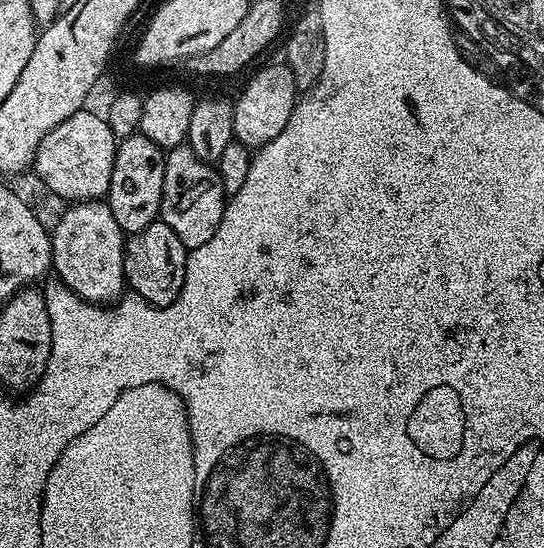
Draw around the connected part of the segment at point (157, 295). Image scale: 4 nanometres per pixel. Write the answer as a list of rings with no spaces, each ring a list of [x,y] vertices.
[[[162,221],[145,225],[145,229],[141,229],[136,235],[127,235],[123,244],[123,277],[126,286],[134,294],[149,301],[152,307],[167,307],[181,293],[181,285],[185,281],[188,250],[181,237],[177,237],[177,233],[173,233],[173,229],[169,229],[169,225],[165,225]]]

